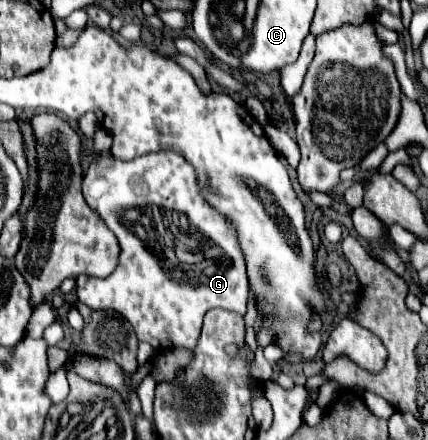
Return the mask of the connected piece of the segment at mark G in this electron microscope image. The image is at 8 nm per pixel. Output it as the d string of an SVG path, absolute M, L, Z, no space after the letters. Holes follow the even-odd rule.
M157 151L157 153L147 153L143 157L137 157L133 161L119 161L119 159L105 159L103 161L95 161L89 169L87 175L83 179L83 197L85 203L101 217L101 221L115 233L119 247L121 247L121 255L119 255L119 265L117 269L105 277L105 279L95 279L89 275L79 275L77 277L77 299L83 301L85 305L89 305L91 309L113 309L119 315L125 315L125 319L133 325L139 341L147 341L151 343L155 349L165 349L165 347L187 347L193 349L197 345L199 333L201 333L201 323L203 323L203 315L205 311L213 309L213 307L221 307L239 315L245 315L247 309L247 297L249 297L249 277L247 277L247 263L245 263L245 255L241 251L241 245L237 241L237 231L231 223L231 219L223 217L203 195L201 195L201 187L199 187L199 179L197 173L193 169L191 163L187 163L177 151ZM141 219L145 219L145 227L141 227L141 239L137 239L137 235L133 235L133 227L137 227L137 223L141 223ZM185 255L193 255L191 261L183 261L181 257Z

